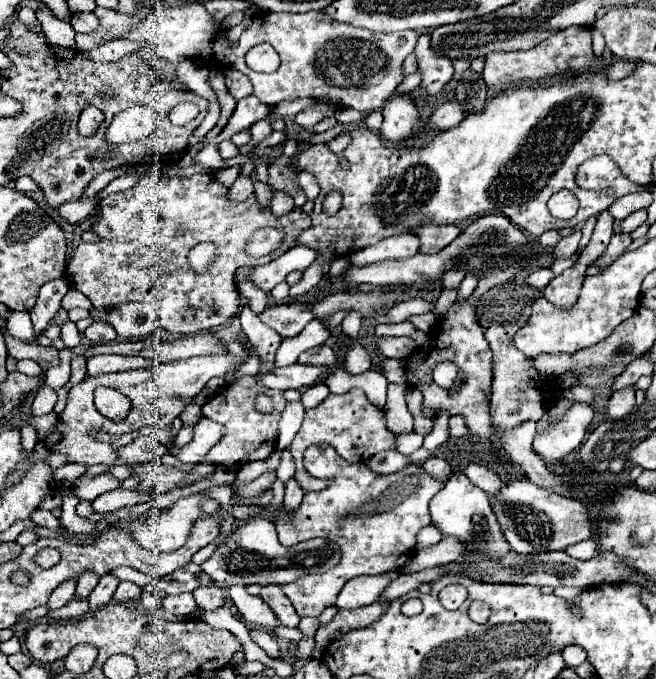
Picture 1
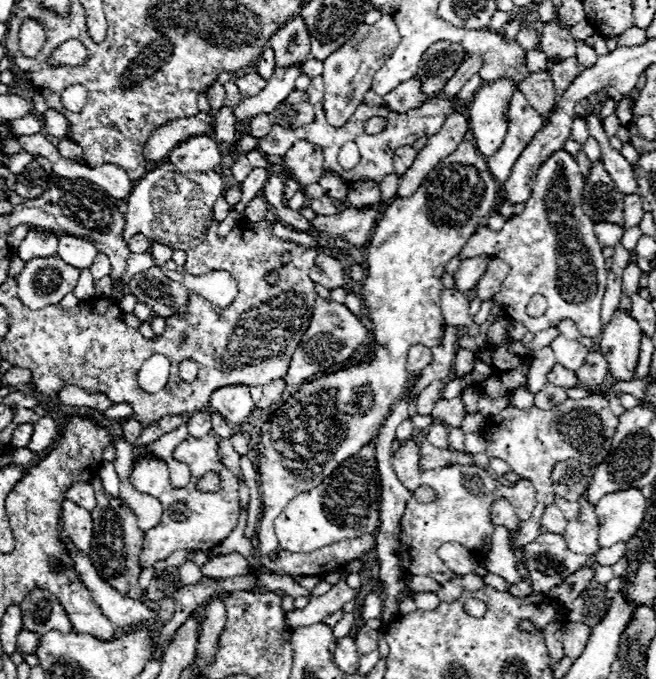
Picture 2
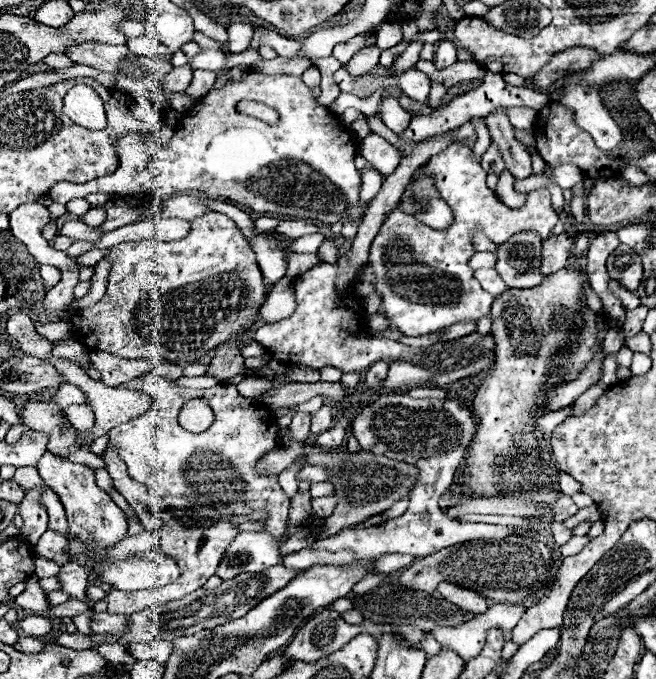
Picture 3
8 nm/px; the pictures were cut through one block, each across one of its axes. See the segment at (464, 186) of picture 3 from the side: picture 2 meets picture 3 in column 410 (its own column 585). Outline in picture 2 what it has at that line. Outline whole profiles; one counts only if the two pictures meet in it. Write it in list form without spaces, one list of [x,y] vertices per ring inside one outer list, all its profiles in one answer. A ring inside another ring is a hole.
[[[566,150],[554,152],[538,168],[532,184],[532,198],[524,204],[524,212],[512,216],[500,232],[492,232],[486,226],[480,228],[460,252],[462,260],[486,254],[508,262],[510,274],[504,278],[500,290],[502,308],[510,320],[522,322],[530,332],[540,332],[570,318],[576,322],[582,336],[598,338],[602,334],[600,310],[608,270],[602,246],[594,236],[594,224],[582,212],[582,188],[584,178],[574,156]],[[534,294],[542,294],[548,300],[548,308],[540,318],[530,318],[526,314]]]

